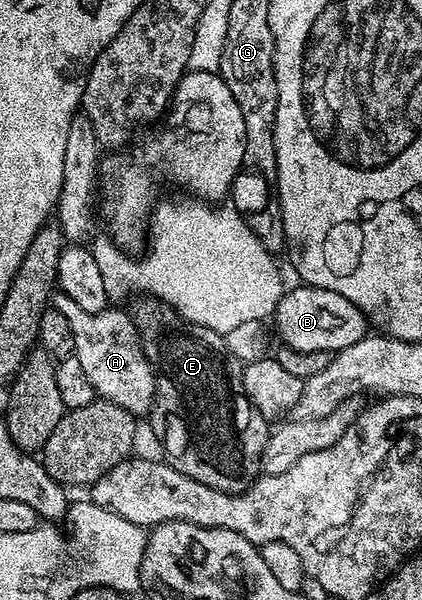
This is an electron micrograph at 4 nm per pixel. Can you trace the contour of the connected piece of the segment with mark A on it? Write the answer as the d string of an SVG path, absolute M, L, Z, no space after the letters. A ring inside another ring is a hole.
M61 292L54 294L53 307L61 311L61 315L69 319L69 327L73 327L73 356L81 363L96 394L102 400L117 403L117 407L125 407L125 411L130 413L150 414L151 403L155 400L156 370L143 352L139 329L131 320L130 312L123 310L122 313L119 307L108 307L100 313L90 313L77 307L77 303L69 299L69 295Z

